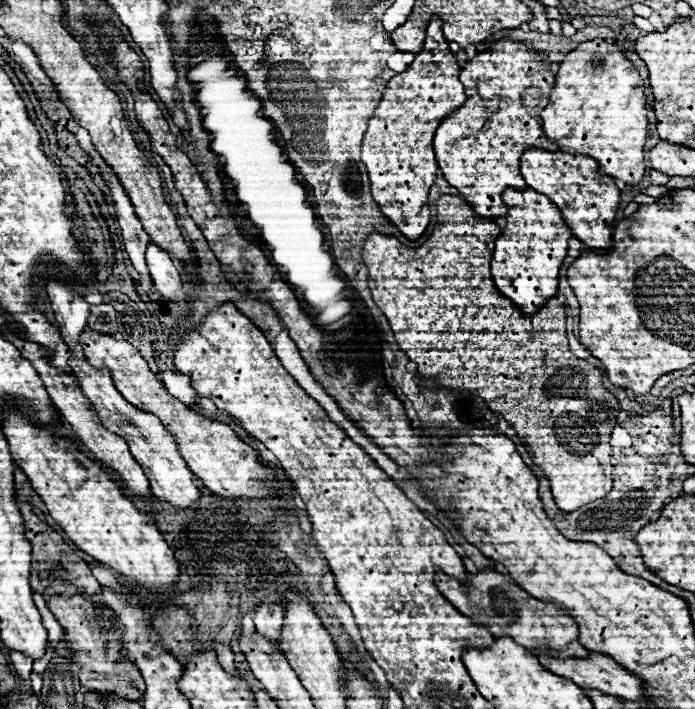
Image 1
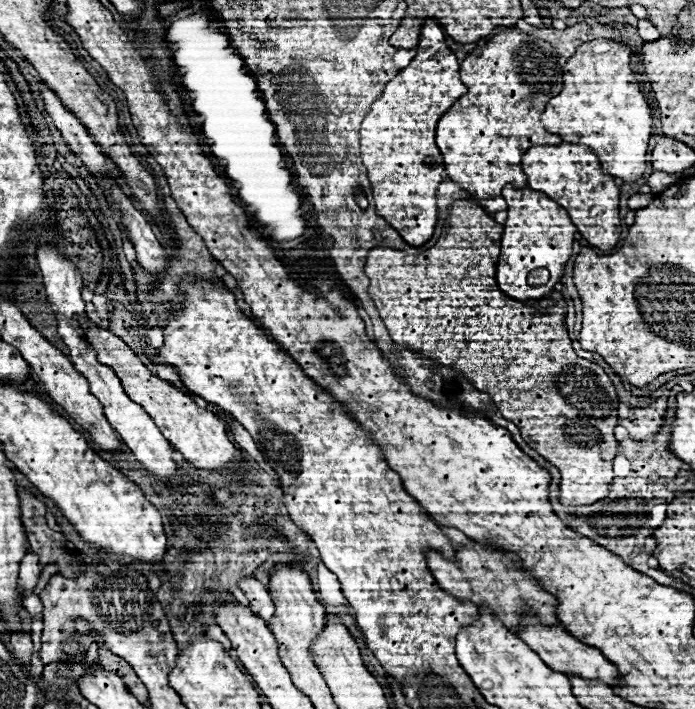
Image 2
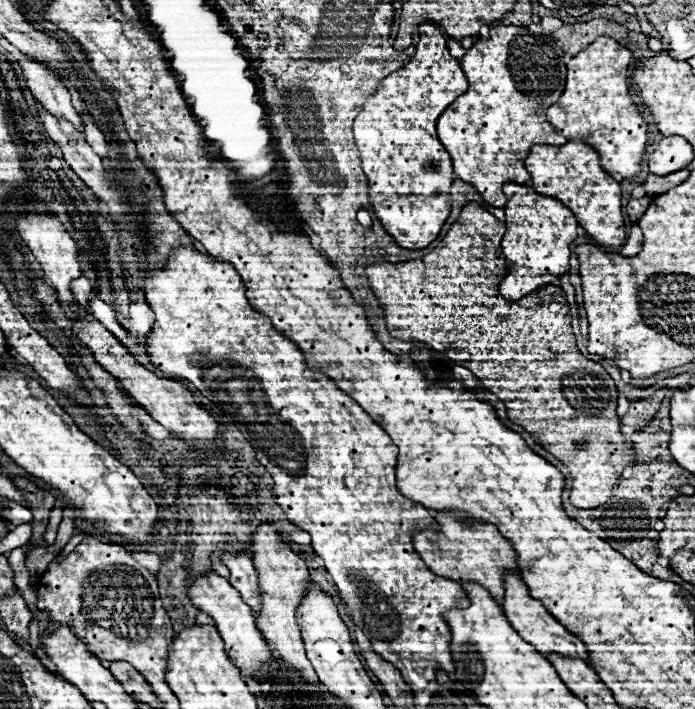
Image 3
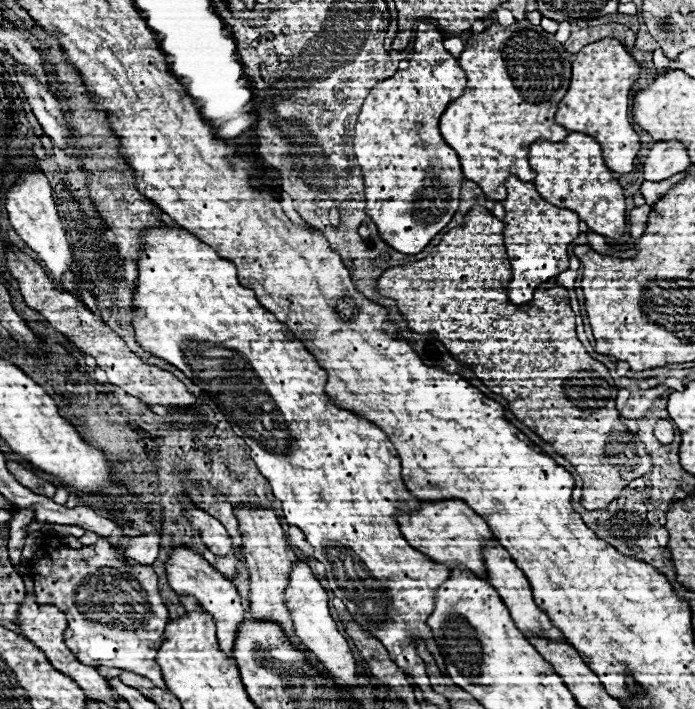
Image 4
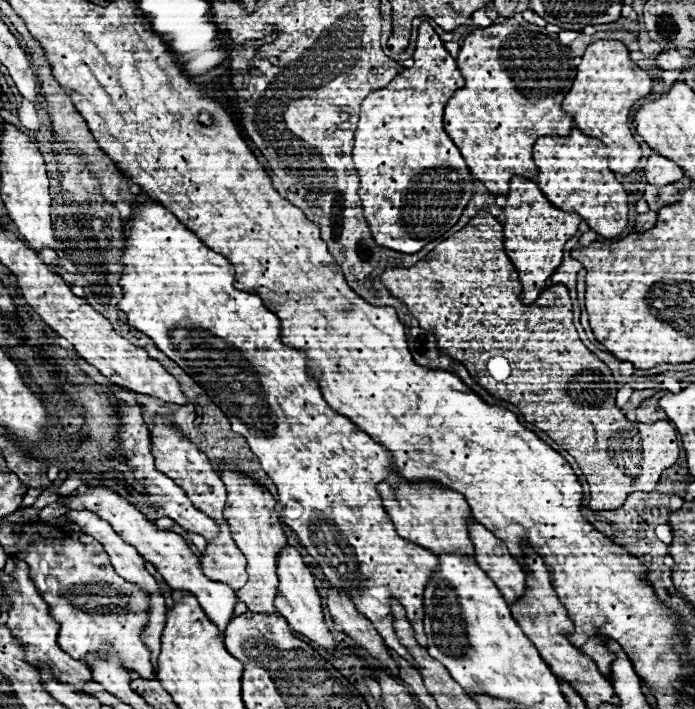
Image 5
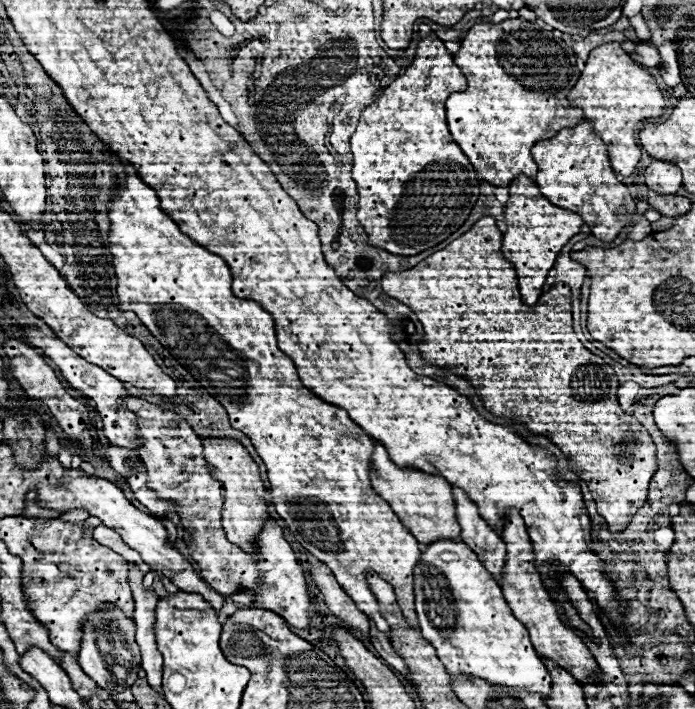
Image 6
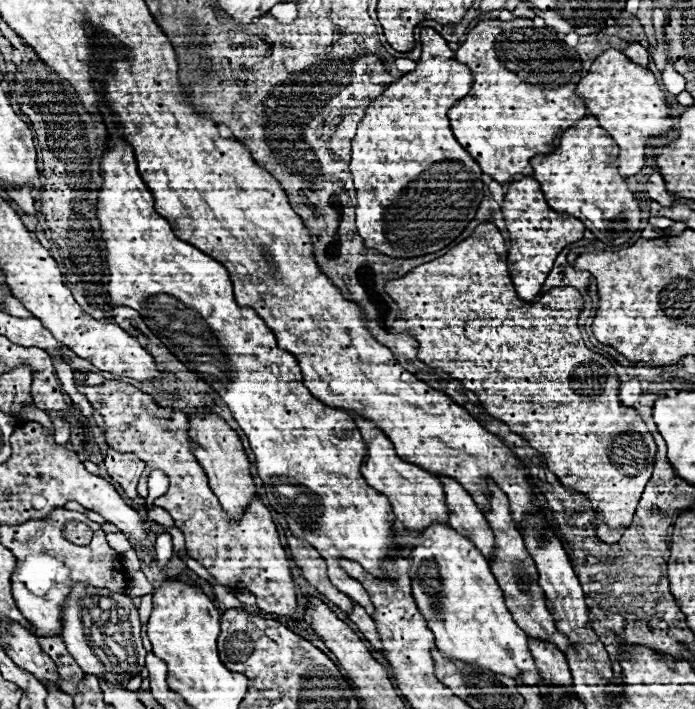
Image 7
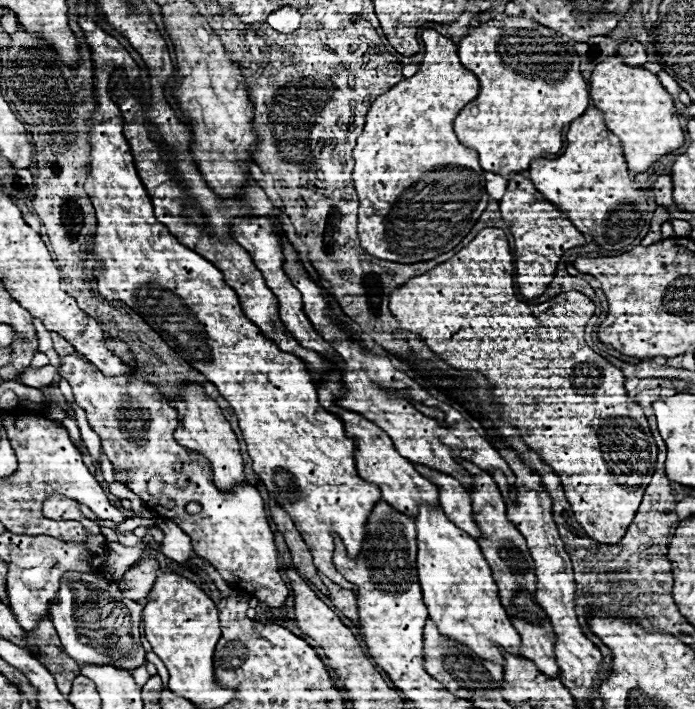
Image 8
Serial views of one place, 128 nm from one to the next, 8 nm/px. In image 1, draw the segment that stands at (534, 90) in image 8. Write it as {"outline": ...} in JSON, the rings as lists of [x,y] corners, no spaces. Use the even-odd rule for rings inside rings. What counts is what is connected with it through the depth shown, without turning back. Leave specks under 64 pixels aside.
{"outline":[[[500,40],[492,44],[488,50],[478,52],[476,58],[468,60],[460,70],[460,82],[466,88],[466,104],[458,108],[452,116],[444,118],[440,128],[434,136],[434,152],[438,166],[444,174],[444,178],[458,188],[458,192],[464,196],[464,200],[472,206],[472,210],[478,216],[490,218],[490,216],[504,216],[506,204],[502,202],[502,192],[506,188],[524,190],[526,184],[518,172],[520,156],[530,150],[532,146],[556,152],[558,146],[552,144],[544,136],[540,112],[548,104],[548,96],[554,84],[558,64],[552,64],[548,60],[542,60],[538,52],[532,52],[530,48],[524,48],[522,44],[516,44],[514,40]]]}

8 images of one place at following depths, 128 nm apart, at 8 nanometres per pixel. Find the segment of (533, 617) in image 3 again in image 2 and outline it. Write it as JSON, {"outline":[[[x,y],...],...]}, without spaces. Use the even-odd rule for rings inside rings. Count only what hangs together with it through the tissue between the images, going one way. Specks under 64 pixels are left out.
{"outline":[[[524,620],[524,632],[520,632],[520,638],[552,668],[564,674],[576,674],[584,680],[598,680],[604,682],[608,686],[616,686],[620,676],[616,672],[616,666],[612,662],[608,662],[600,650],[586,646],[584,642],[576,640],[574,636],[570,636],[562,626],[556,628],[540,628],[540,624],[536,624],[536,620]]]}

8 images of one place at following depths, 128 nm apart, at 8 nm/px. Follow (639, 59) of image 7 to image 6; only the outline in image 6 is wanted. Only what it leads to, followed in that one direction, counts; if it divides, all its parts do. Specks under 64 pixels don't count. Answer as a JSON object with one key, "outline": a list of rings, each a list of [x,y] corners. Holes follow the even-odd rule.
{"outline":[[[638,44],[636,46],[636,52],[640,56],[640,64],[644,66],[658,66],[660,64],[660,52],[656,46],[650,46],[650,44]]]}

